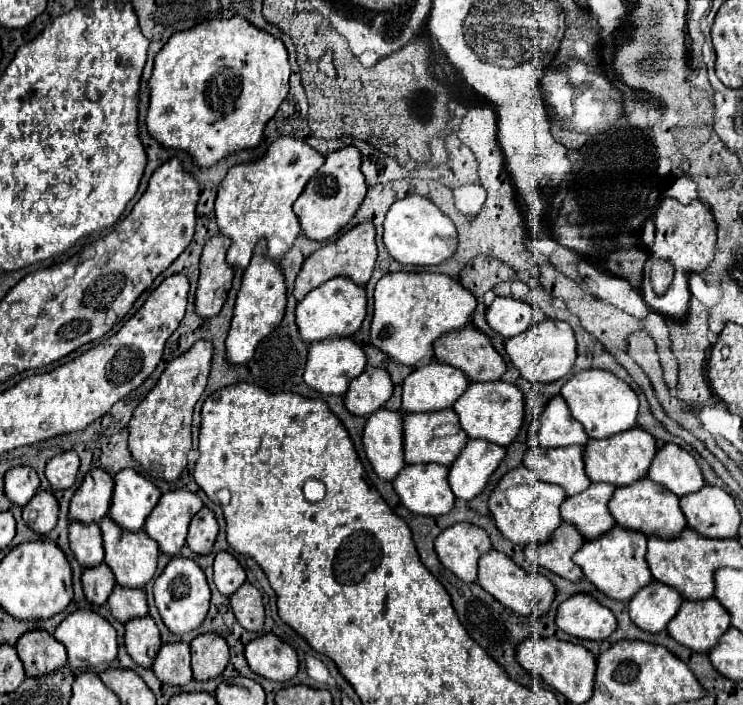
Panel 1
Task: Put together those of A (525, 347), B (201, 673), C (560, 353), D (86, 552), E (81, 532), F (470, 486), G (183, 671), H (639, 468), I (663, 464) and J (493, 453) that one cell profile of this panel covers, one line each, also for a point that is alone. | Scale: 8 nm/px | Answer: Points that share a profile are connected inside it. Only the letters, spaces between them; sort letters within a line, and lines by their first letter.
A C
B
D E
F J
G
H
I

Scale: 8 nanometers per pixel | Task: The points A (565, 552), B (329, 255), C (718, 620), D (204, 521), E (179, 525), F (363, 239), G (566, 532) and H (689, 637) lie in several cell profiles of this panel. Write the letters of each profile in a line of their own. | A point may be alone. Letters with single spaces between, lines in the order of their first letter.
A G
B F
C H
D
E

